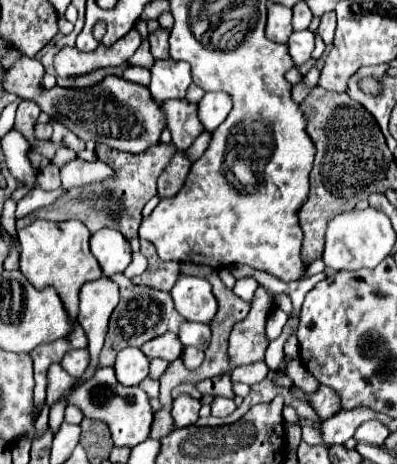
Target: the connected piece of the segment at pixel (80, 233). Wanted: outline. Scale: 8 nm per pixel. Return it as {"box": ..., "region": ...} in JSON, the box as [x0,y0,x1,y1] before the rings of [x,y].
{"box":[17,220,103,318],"region":[[[35,220],[33,224],[17,230],[17,238],[21,244],[21,272],[38,290],[44,287],[44,284],[53,286],[69,316],[75,318],[79,310],[79,290],[85,282],[97,280],[103,276],[99,262],[89,250],[89,238],[91,232],[83,228],[77,220],[67,220],[61,224],[53,224],[47,220]]]}

